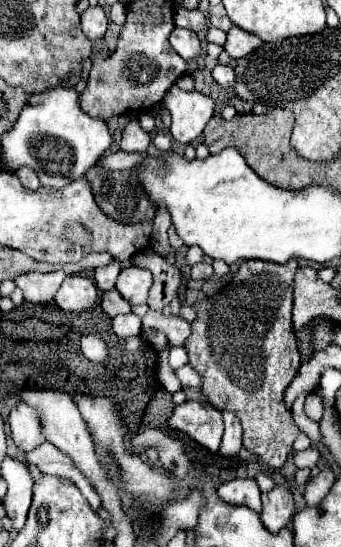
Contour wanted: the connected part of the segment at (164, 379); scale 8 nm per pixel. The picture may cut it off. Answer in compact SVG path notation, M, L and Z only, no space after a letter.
M160 352L160 360L158 360L158 370L156 370L156 382L164 388L164 390L180 390L180 382L176 376L176 370L170 366L168 362L168 352Z

